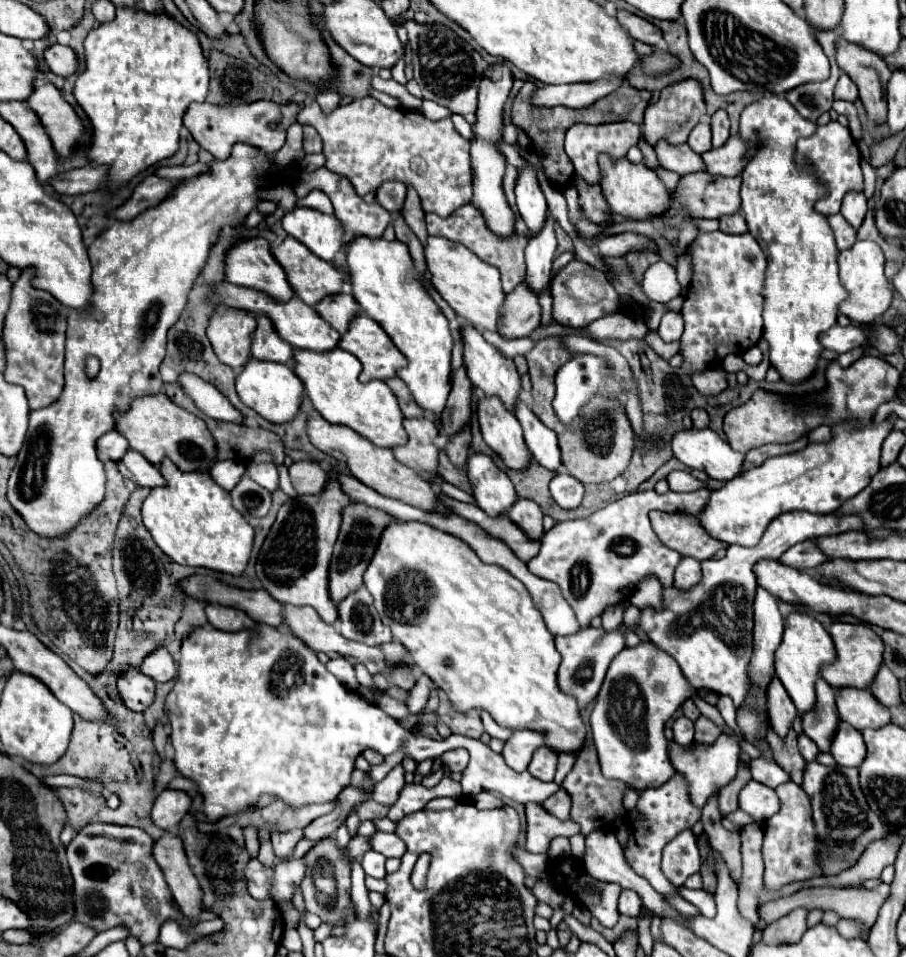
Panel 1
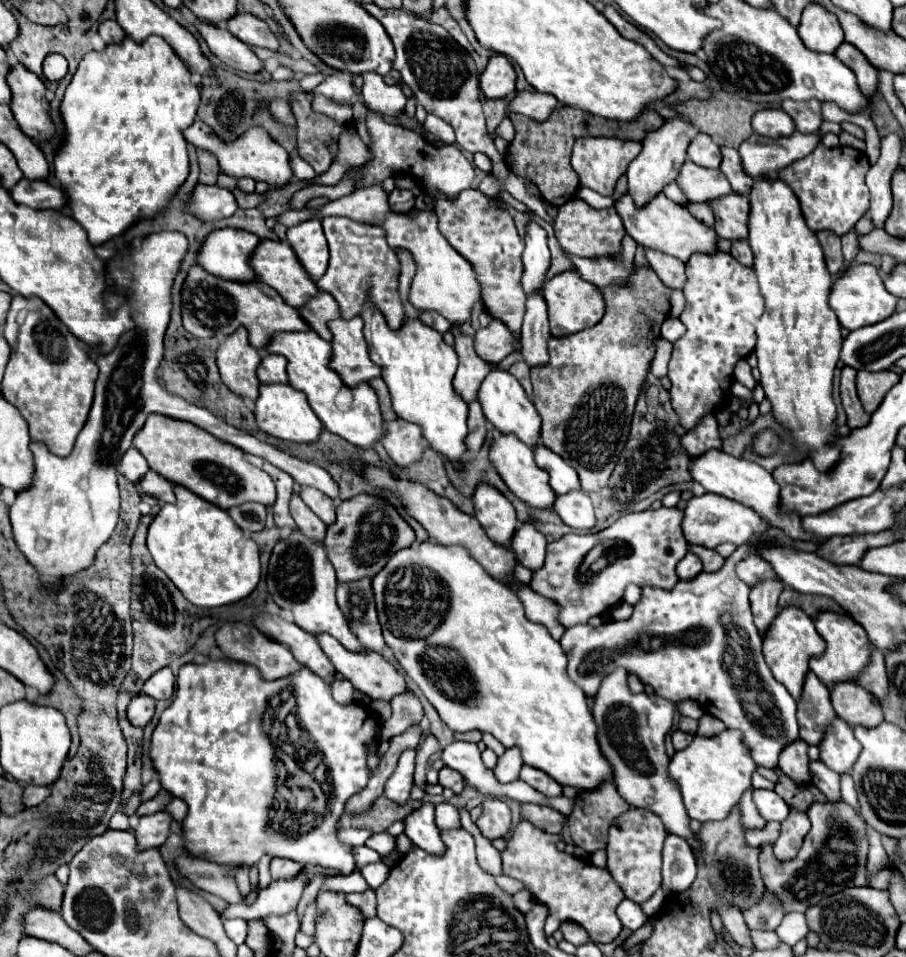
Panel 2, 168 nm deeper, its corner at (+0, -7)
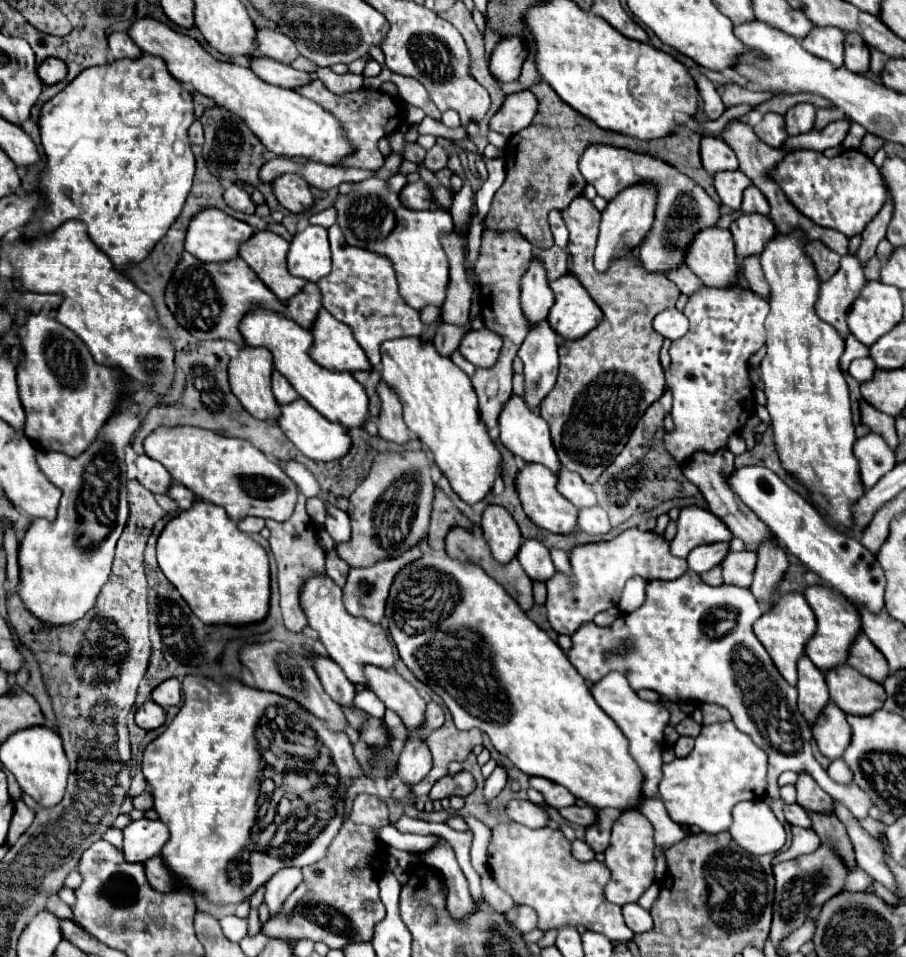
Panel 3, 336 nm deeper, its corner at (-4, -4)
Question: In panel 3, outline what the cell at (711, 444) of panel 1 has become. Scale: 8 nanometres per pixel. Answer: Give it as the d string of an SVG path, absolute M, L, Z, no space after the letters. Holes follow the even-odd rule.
M747 465L735 469L727 475L727 483L731 491L737 493L737 497L741 497L741 501L753 513L757 513L763 523L769 525L769 529L777 535L785 549L795 555L807 569L817 573L827 585L839 589L853 603L863 603L873 613L883 609L883 569L881 565L877 565L877 557L869 553L857 541L857 537L847 537L841 531L833 531L809 501L805 501L797 491L785 485L785 481L767 467Z

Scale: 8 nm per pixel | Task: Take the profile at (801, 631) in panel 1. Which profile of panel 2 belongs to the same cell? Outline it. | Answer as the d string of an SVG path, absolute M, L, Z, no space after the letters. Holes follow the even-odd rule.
M795 606L783 608L777 614L777 618L769 624L769 628L763 636L765 662L771 668L773 676L789 690L793 700L801 698L805 672L809 672L809 658L815 654L823 654L823 648L825 648L825 642L819 636L819 632L815 630L813 620L801 608L795 608Z

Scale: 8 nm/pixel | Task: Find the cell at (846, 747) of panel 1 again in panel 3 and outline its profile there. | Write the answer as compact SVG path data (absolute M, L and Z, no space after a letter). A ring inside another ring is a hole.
M829 703L813 725L813 737L819 751L827 759L841 759L841 753L845 753L851 741L851 725L847 723L847 715L835 703Z

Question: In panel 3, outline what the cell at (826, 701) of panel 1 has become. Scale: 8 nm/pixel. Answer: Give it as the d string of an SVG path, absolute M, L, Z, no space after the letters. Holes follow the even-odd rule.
M801 657L797 669L799 669L799 683L797 683L799 711L805 717L805 721L813 725L817 715L821 715L825 705L829 705L831 701L825 675L809 661L809 657Z

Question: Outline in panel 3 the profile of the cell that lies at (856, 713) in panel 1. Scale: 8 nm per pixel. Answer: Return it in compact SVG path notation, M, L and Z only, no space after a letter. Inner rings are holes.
M849 665L829 669L825 681L831 693L831 699L847 715L871 715L885 703L883 685L871 681Z

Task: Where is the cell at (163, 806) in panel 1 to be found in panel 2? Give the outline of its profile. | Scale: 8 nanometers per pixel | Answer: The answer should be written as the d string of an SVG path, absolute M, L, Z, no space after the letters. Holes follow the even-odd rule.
M155 812L149 816L141 816L137 826L133 828L137 850L149 850L149 848L163 846L169 836L169 824L171 824L171 816L167 812Z

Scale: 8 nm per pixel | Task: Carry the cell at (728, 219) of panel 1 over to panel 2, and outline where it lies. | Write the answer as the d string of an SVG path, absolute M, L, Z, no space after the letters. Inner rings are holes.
M735 240L731 252L733 252L733 258L739 260L741 264L745 264L745 266L753 266L753 252L751 252L747 240Z

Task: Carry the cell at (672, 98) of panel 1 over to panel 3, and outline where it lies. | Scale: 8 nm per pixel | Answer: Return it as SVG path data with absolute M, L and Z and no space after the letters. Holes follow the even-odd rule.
M639 181L637 185L629 185L623 189L603 211L599 241L595 249L595 267L597 271L605 271L609 267L609 261L613 257L623 257L627 249L633 249L643 241L643 237L649 233L653 225L653 213L657 203L657 187L653 187L649 181Z

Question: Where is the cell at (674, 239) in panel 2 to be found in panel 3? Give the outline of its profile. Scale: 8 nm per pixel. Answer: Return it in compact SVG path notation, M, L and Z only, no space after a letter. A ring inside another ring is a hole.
M717 225L701 229L685 251L685 265L705 283L715 287L735 285L739 263L729 229Z

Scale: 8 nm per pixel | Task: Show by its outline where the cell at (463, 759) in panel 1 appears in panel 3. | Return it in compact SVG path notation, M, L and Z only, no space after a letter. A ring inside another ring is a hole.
M459 771L459 773L455 773L455 775L445 775L445 777L441 777L441 779L433 785L429 797L431 797L431 799L443 799L443 797L451 797L451 795L467 797L467 795L473 793L473 791L475 791L475 779L473 779L473 775L467 773L467 771Z

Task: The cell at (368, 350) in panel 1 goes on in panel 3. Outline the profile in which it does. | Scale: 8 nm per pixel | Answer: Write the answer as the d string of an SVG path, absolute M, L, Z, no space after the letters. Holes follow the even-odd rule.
M323 309L313 325L313 347L311 347L311 357L313 361L317 361L321 367L329 369L329 371L369 371L369 359L365 357L365 351L361 349L361 345L357 345L351 329L347 325L343 325L341 321L337 321L331 313L327 313L327 309Z

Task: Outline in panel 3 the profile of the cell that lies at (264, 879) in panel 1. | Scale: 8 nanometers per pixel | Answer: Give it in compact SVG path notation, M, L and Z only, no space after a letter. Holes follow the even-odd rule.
M157 855L153 859L149 859L145 863L147 869L147 879L151 885L155 885L155 889L159 889L161 893L165 891L177 891L179 889L179 881L169 873L169 869L165 867L163 859Z

